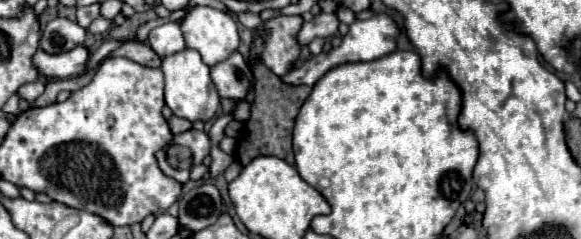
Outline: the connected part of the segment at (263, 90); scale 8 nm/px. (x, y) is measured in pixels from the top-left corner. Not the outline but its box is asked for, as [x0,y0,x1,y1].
[236,62,310,166]

